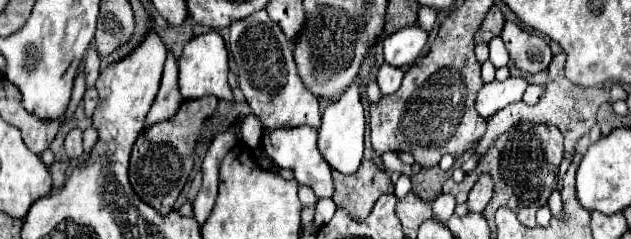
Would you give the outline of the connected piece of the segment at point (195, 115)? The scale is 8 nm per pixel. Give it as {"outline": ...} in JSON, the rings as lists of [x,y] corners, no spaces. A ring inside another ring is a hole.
{"outline":[[[214,96],[184,100],[174,118],[154,124],[152,128],[146,128],[138,136],[130,156],[130,170],[128,170],[130,186],[134,188],[136,196],[142,198],[142,202],[150,204],[160,214],[166,216],[174,208],[178,194],[182,192],[192,172],[192,164],[194,164],[192,156],[194,156],[200,132],[204,128],[204,122],[210,116],[214,116],[216,108],[218,108],[218,100]]]}

